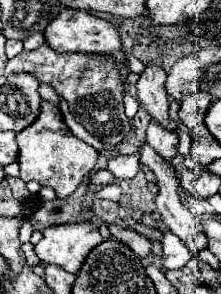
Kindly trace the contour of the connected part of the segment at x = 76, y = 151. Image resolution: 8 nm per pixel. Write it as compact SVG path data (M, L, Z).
M43 101L41 113L33 125L29 125L25 131L17 133L17 145L19 145L19 177L23 181L37 181L43 187L51 187L57 195L57 199L67 199L87 177L95 163L97 163L97 151L77 139L69 127L65 125L61 113L55 105Z

